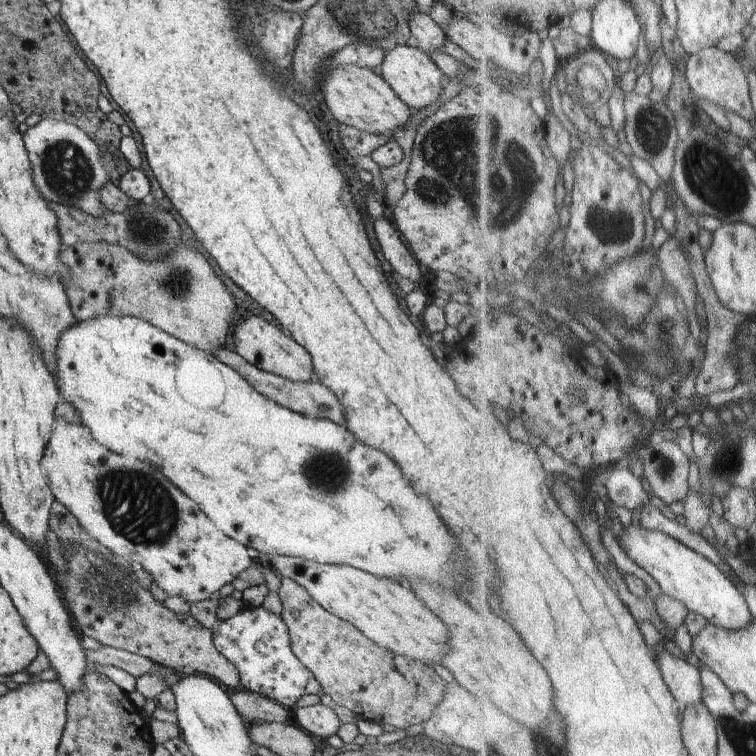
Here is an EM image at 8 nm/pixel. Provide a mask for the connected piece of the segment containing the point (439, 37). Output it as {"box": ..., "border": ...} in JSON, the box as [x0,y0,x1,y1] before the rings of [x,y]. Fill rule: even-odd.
{"box":[408,10,447,55],"border":[[[420,10],[408,16],[410,34],[416,36],[419,48],[428,55],[432,52],[442,51],[444,41],[447,39],[442,28],[431,17]]]}

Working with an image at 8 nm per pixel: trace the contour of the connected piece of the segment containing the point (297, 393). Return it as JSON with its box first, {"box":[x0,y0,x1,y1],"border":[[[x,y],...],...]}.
{"box":[212,346,346,426],"border":[[[225,346],[214,350],[212,356],[220,360],[222,364],[230,366],[232,370],[236,370],[240,376],[244,377],[244,380],[248,381],[248,384],[252,385],[252,388],[256,389],[256,392],[268,396],[276,404],[280,404],[280,406],[284,406],[284,408],[288,408],[288,410],[297,412],[302,416],[308,416],[308,418],[328,419],[336,422],[336,424],[346,426],[346,416],[344,416],[344,410],[342,410],[340,402],[336,400],[336,396],[326,386],[320,384],[320,381],[296,382],[283,376],[260,370],[260,368],[256,368],[253,364],[246,362],[237,352],[227,350]]]}

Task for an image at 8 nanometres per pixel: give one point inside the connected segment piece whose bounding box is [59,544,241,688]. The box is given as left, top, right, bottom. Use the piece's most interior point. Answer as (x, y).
(108, 605)

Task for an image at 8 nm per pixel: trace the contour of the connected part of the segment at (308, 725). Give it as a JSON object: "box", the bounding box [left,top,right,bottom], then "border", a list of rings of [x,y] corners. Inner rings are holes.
{"box":[293,703,341,742],"border":[[[323,703],[310,707],[293,709],[295,711],[294,722],[304,729],[318,742],[324,742],[332,734],[337,734],[341,722],[334,709]]]}

